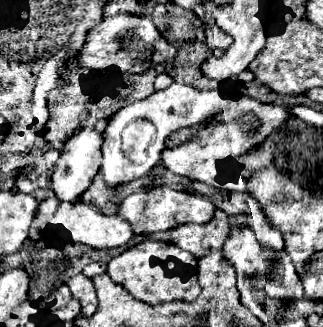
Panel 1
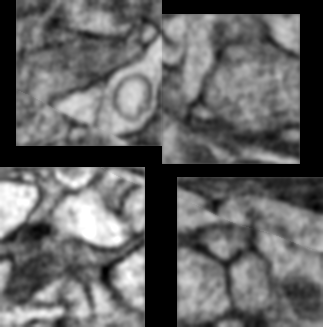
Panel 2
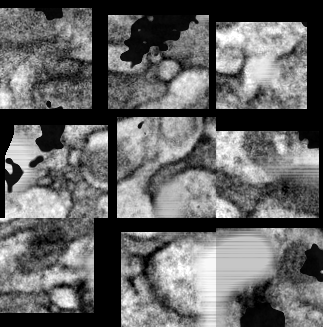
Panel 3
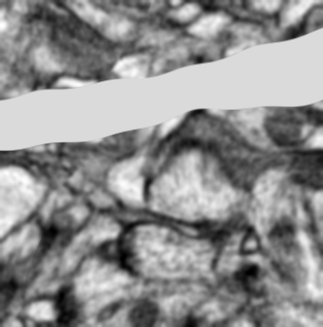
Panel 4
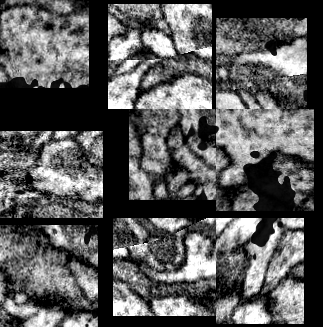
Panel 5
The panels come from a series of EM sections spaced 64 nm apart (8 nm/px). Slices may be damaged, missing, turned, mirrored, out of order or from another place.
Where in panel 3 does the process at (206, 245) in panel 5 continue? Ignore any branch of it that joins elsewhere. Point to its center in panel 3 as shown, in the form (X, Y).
(303, 154)

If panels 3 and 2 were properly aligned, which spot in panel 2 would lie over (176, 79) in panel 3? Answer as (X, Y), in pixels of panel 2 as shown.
(152, 43)

